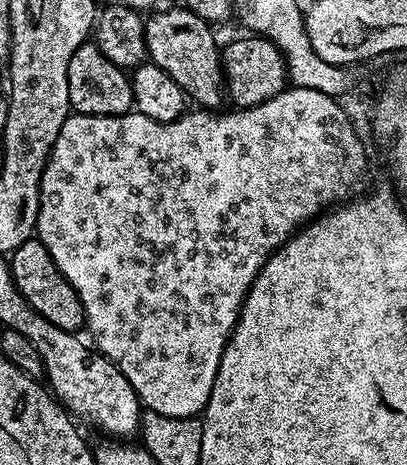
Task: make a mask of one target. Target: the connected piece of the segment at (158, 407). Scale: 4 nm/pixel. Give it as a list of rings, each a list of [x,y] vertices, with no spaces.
[[[288,86],[283,89],[281,94],[269,98],[269,102],[261,102],[252,108],[235,108],[230,110],[231,112],[227,112],[228,110],[188,110],[182,116],[178,116],[173,122],[157,122],[153,118],[145,118],[145,114],[134,110],[126,112],[123,116],[80,116],[72,114],[67,117],[65,126],[61,126],[61,134],[57,134],[57,142],[53,146],[51,156],[47,160],[43,177],[39,183],[39,213],[35,223],[37,239],[44,244],[45,250],[51,255],[56,269],[60,271],[60,274],[69,282],[69,286],[73,286],[73,290],[79,295],[79,301],[83,307],[83,315],[85,317],[85,332],[91,335],[89,337],[90,343],[94,345],[101,355],[108,356],[119,367],[121,374],[125,374],[125,378],[129,378],[129,386],[133,386],[140,405],[144,409],[156,411],[157,414],[165,415],[167,418],[189,419],[191,417],[198,417],[203,409],[206,408],[211,397],[213,382],[217,378],[217,370],[221,366],[221,354],[229,342],[231,331],[239,320],[239,311],[243,308],[243,299],[247,297],[247,291],[251,288],[251,283],[255,281],[257,274],[265,266],[267,259],[289,237],[295,235],[303,225],[310,224],[324,210],[330,210],[364,195],[365,188],[363,188],[363,183],[367,180],[367,148],[363,145],[363,140],[359,137],[359,132],[355,129],[354,122],[347,117],[346,110],[339,104],[342,103],[336,97],[329,94],[321,94],[321,90],[305,90],[304,88]]]

